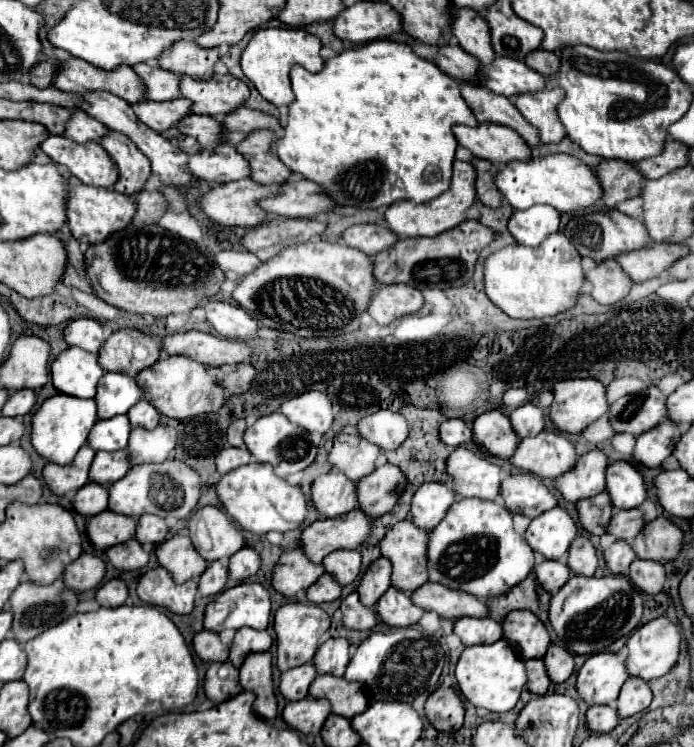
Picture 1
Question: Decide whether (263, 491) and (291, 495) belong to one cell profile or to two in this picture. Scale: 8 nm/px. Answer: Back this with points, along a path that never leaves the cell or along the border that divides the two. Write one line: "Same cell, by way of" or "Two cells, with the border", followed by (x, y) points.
Same cell, by way of (280, 494)

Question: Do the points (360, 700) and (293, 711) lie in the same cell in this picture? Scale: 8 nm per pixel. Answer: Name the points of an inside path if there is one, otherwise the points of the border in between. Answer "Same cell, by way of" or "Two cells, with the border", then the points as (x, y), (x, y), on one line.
Two cells, with the border (309, 695), (313, 696), (314, 698), (325, 698), (326, 700), (329, 700), (332, 705), (333, 713)

